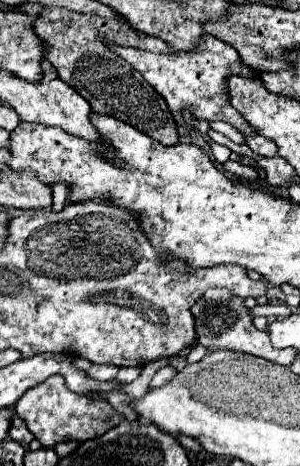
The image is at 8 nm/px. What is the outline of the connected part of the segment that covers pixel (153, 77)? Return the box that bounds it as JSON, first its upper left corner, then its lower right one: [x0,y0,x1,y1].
[111,35,259,135]

